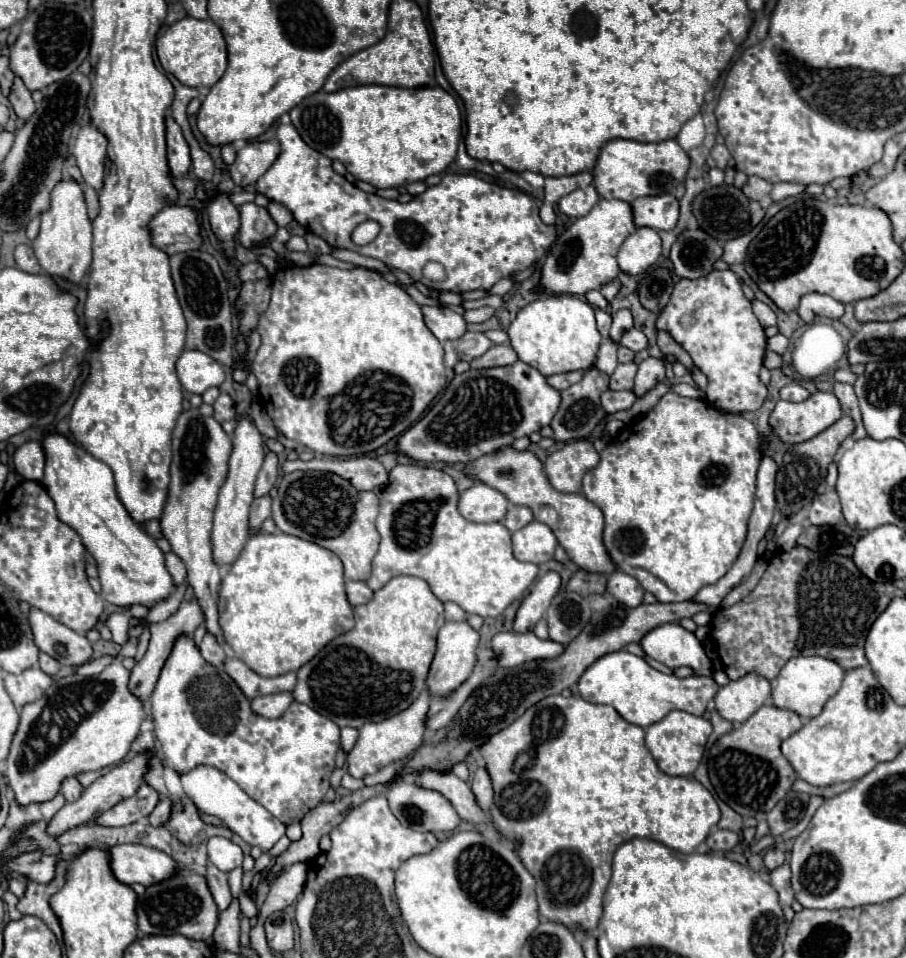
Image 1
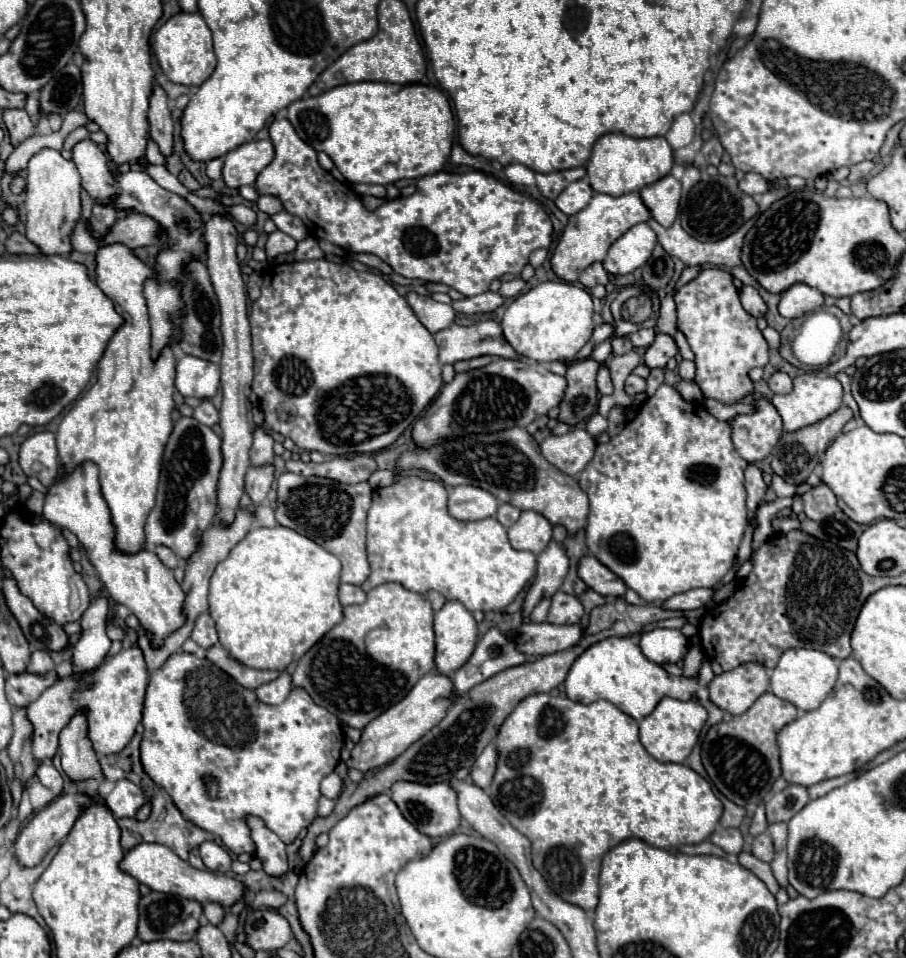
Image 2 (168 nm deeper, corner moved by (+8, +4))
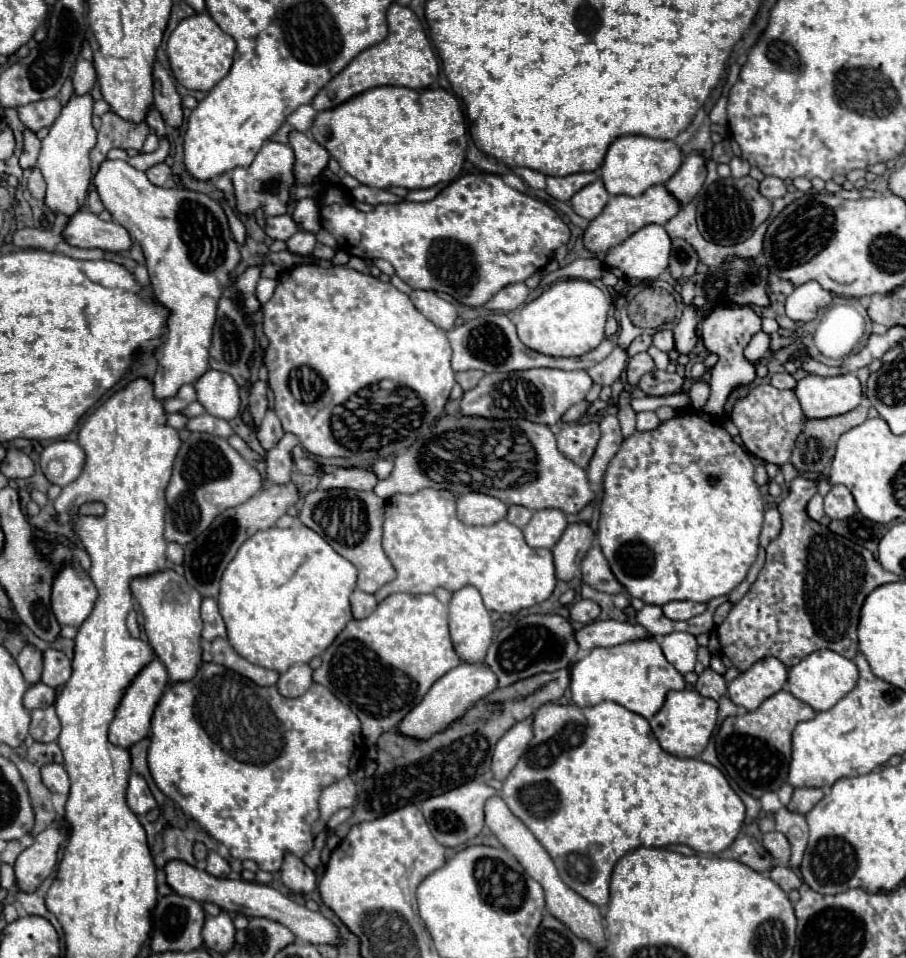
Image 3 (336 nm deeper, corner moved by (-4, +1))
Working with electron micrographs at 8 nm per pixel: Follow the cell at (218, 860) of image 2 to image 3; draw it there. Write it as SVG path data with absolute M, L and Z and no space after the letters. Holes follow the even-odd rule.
M210 851L208 859L206 859L206 871L214 877L228 877L232 869L224 857L220 857L216 851Z

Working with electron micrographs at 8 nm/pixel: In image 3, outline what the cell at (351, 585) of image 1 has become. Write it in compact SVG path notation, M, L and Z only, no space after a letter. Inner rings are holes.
M358 589L350 595L350 603L352 603L354 619L364 619L364 617L368 617L368 615L376 609L376 605L378 605L378 601L374 599L374 595L364 593L364 591L358 591Z

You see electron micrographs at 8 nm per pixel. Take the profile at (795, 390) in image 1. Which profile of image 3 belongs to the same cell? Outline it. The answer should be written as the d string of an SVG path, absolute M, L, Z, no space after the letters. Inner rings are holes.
M776 373L776 375L772 375L770 383L776 389L794 389L796 387L796 379L790 373Z

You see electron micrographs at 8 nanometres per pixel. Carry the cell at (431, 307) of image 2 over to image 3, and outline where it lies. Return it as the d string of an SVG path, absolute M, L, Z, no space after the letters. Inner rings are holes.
M412 291L410 293L410 299L416 305L416 309L424 317L428 317L436 327L440 327L444 331L450 331L454 327L454 321L458 317L456 305L440 299L432 291Z

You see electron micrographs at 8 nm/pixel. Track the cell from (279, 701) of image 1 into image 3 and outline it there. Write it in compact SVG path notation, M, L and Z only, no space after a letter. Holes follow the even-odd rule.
M292 665L286 673L280 675L276 687L282 697L296 699L308 691L312 685L312 669L308 665Z

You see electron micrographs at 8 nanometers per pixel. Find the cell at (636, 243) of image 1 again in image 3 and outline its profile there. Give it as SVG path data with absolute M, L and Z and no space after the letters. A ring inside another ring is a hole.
M646 225L634 235L630 235L622 245L608 251L604 257L606 269L622 279L658 279L658 275L668 267L670 257L670 237L662 225Z

